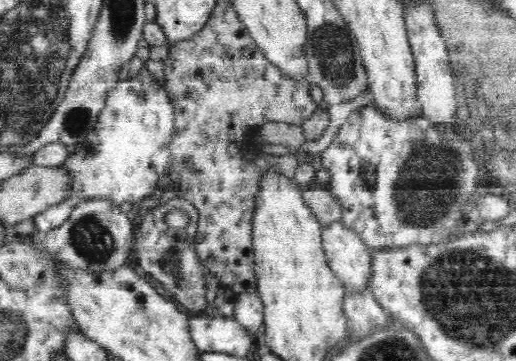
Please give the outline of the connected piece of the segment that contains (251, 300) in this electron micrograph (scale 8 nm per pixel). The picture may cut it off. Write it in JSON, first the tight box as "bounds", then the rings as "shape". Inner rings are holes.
{"bounds":[233,294,264,335],"shape":[[[240,294],[235,298],[233,316],[245,328],[248,335],[254,335],[264,326],[264,309],[258,294]]]}

